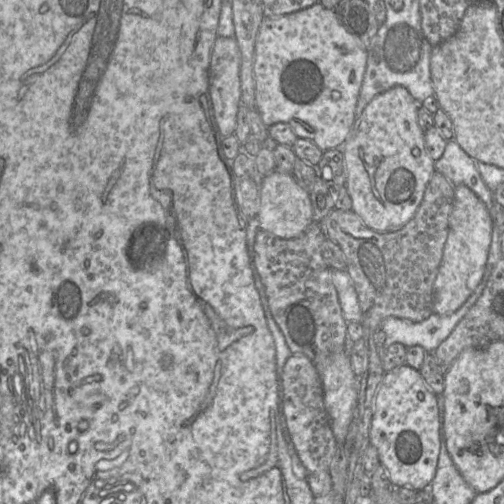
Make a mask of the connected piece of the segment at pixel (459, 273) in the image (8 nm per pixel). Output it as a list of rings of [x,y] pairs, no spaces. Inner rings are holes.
[[[454,187],[449,233],[434,282],[433,313],[451,314],[458,310],[481,281],[492,237],[492,219],[483,201],[468,187]]]

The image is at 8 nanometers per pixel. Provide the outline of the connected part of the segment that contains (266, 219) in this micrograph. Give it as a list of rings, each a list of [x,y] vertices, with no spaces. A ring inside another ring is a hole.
[[[273,171],[260,177],[260,208],[257,219],[260,228],[284,239],[301,236],[314,222],[310,194],[302,188],[292,174]]]

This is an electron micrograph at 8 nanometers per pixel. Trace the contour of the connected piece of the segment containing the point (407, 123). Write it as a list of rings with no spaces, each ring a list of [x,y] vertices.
[[[396,86],[373,98],[356,118],[349,135],[339,150],[344,155],[347,171],[345,188],[352,200],[352,211],[364,224],[377,232],[391,232],[400,229],[416,213],[435,172],[435,162],[429,157],[425,147],[425,133],[417,119],[418,103],[401,86]]]

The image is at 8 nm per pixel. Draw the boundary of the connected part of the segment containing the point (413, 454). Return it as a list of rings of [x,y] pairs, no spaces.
[[[406,363],[384,373],[375,395],[370,425],[370,443],[377,449],[390,480],[398,486],[421,490],[432,482],[440,451],[440,420],[437,394],[425,382],[420,371]]]

